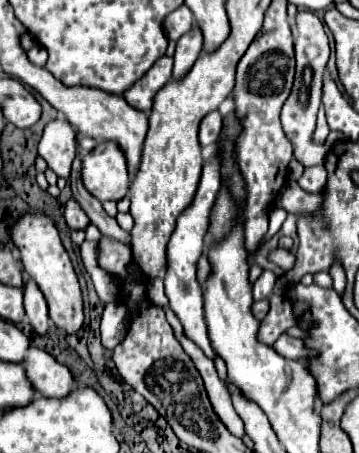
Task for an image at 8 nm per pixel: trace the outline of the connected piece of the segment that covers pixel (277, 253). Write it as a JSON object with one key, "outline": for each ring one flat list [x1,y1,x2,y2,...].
{"outline":[[278,248,278,250,274,250,274,252,270,254,270,260,272,260,272,262,276,262,276,264,286,272,286,270,290,270,290,266,294,264,294,260,296,260,296,258,294,258,294,254,290,254,288,250]]}

